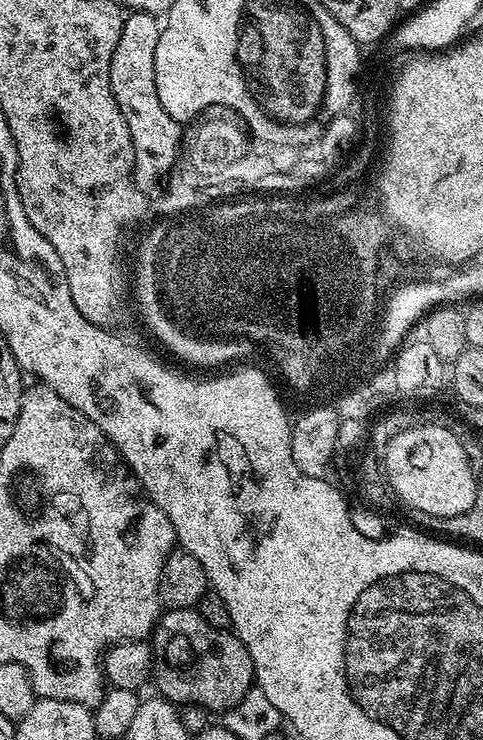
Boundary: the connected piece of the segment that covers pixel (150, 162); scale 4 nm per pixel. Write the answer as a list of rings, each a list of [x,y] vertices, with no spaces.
[[[132,12],[125,19],[122,38],[118,38],[118,46],[114,46],[114,54],[110,58],[110,90],[114,94],[114,102],[118,102],[118,110],[126,118],[130,142],[134,146],[132,173],[136,185],[149,198],[155,197],[155,192],[165,187],[169,172],[182,151],[181,121],[170,118],[158,102],[154,50],[158,50],[161,27],[161,21],[153,13]]]

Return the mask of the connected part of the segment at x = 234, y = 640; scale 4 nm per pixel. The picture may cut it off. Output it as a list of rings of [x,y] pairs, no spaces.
[[[196,608],[167,609],[156,621],[150,643],[154,657],[152,674],[157,688],[155,691],[176,706],[197,704],[209,713],[224,714],[229,708],[238,706],[247,692],[254,687],[256,675],[250,650],[246,650],[246,646],[235,632],[210,626],[210,622],[206,622],[206,618],[202,618]]]

